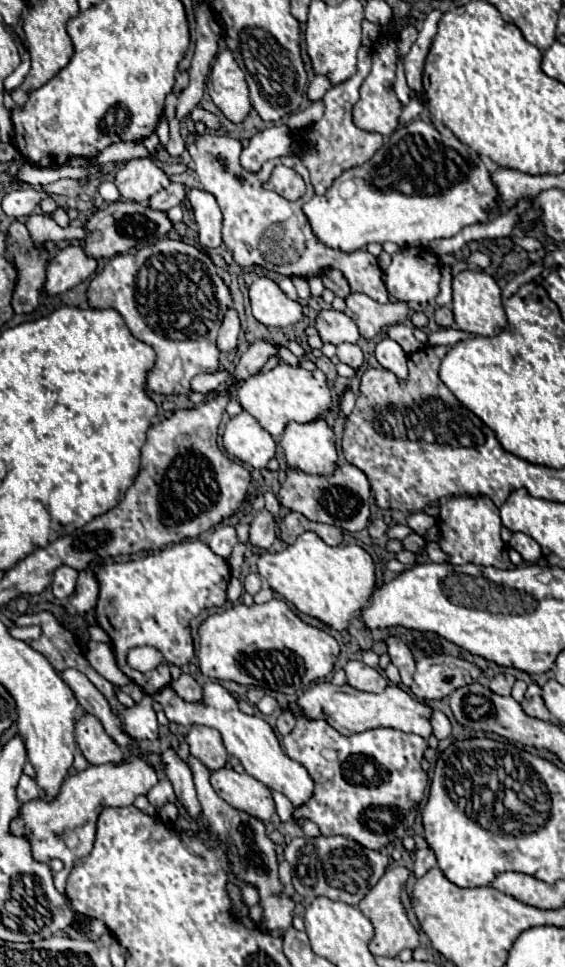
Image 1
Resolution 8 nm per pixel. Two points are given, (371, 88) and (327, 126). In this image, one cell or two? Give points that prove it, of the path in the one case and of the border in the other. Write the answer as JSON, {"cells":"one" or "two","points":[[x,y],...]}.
{"cells":"two","points":[[372,49],[371,69],[369,75],[361,84],[358,102],[352,109],[352,117],[355,126],[359,130],[380,134],[383,135],[383,138]]}

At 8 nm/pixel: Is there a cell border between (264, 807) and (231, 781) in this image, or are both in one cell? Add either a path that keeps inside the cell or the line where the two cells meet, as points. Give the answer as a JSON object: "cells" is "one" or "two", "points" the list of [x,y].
{"cells":"one","points":[[245,795]]}

